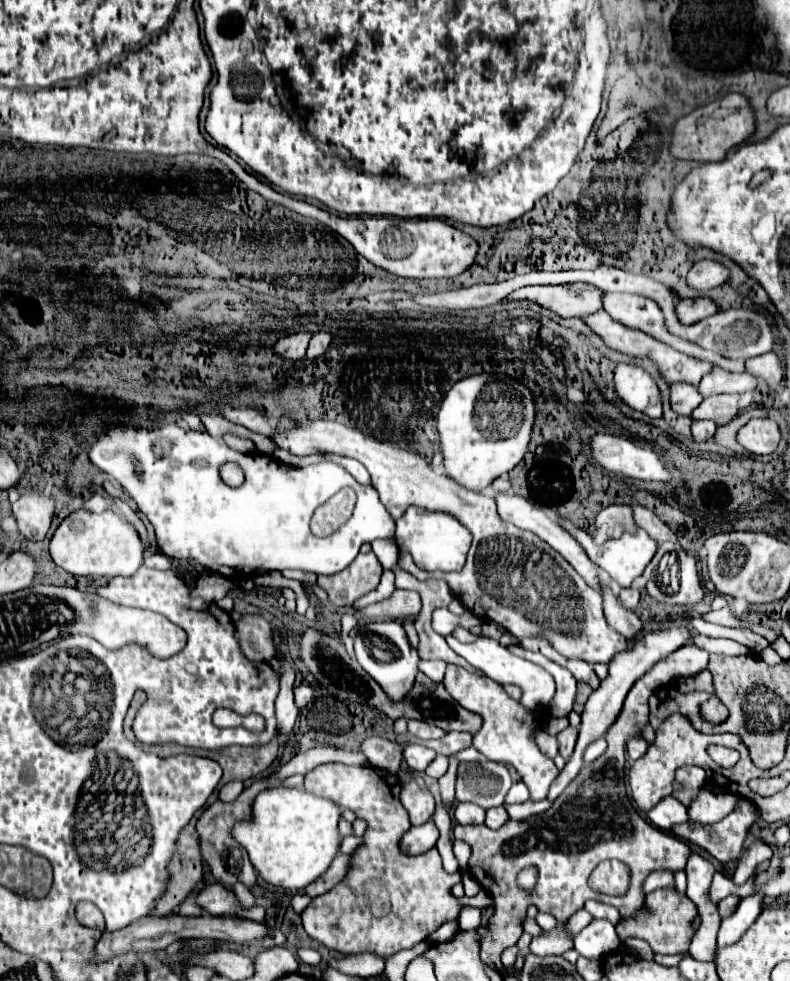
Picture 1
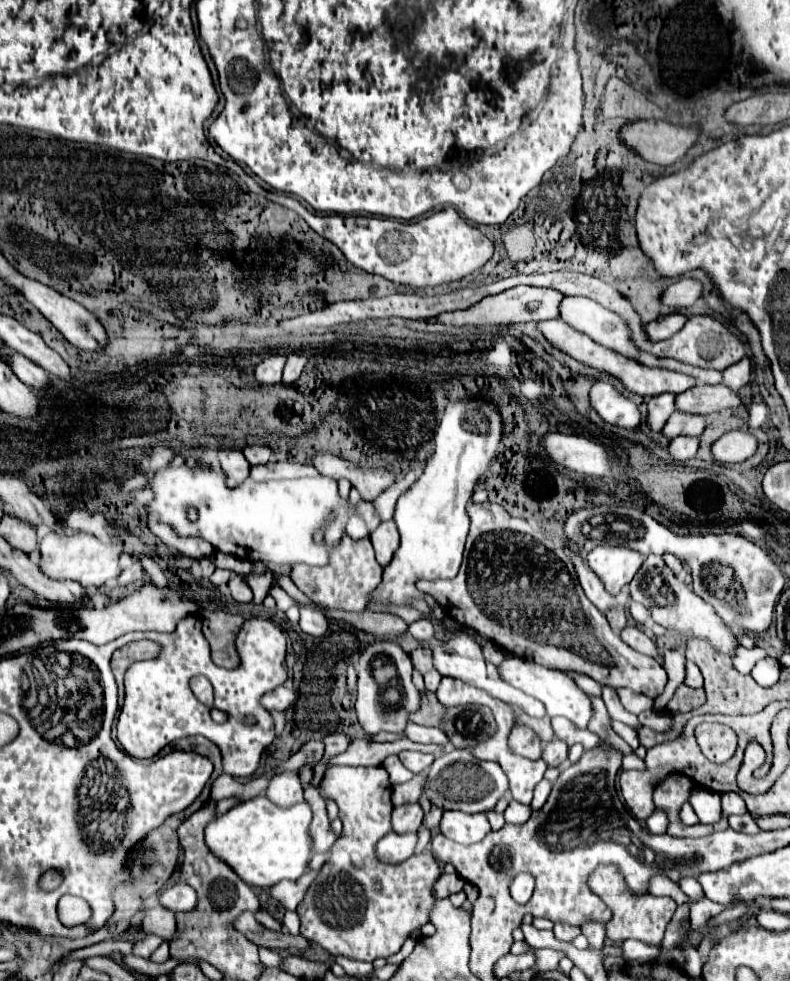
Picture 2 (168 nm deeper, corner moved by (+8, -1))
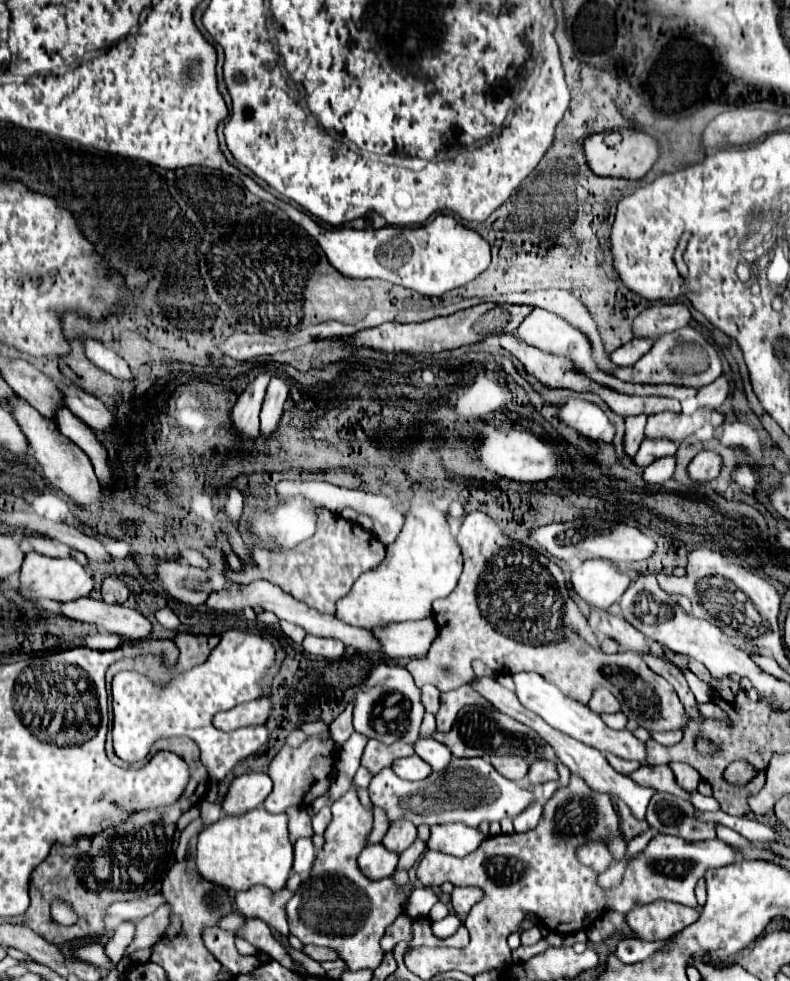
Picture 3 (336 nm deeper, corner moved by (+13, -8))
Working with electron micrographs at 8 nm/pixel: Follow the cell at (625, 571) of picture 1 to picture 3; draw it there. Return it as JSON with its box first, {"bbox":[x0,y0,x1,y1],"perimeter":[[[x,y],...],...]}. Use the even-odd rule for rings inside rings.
{"bbox":[570,560,630,610],"perimeter":[[[586,560],[570,576],[572,590],[594,608],[606,610],[630,586],[630,580],[608,560]]]}

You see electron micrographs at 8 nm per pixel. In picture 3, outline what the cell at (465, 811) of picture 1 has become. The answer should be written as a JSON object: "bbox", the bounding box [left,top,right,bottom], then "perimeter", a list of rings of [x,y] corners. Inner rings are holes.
{"bbox":[428,822,486,858],"perimeter":[[[460,822],[440,824],[440,826],[430,828],[428,848],[450,854],[450,856],[464,858],[466,854],[470,854],[478,848],[482,838],[486,838],[486,836],[480,830],[460,824]]]}

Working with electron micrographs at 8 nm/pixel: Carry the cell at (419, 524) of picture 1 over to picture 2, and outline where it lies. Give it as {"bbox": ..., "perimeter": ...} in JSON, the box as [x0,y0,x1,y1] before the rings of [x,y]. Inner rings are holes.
{"bbox":[373,397,503,605],"perimeter":[[[467,397],[459,399],[455,403],[449,403],[445,409],[445,415],[439,423],[437,435],[435,435],[435,453],[427,461],[427,467],[423,475],[405,491],[395,507],[395,525],[401,535],[399,549],[395,551],[391,563],[383,571],[383,581],[373,593],[373,599],[381,599],[387,603],[405,605],[409,597],[421,597],[421,593],[415,587],[417,579],[451,579],[459,571],[461,559],[463,559],[463,545],[469,531],[469,515],[467,515],[467,503],[471,501],[471,495],[475,491],[477,481],[489,471],[489,465],[493,457],[497,455],[497,447],[503,439],[503,417],[491,401],[485,401],[483,397]]]}

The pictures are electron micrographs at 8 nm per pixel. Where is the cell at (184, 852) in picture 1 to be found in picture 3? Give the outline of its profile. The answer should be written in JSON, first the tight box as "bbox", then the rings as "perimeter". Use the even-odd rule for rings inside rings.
{"bbox":[6,738,208,944],"perimeter":[[[162,738],[154,744],[154,748],[170,750],[184,758],[184,762],[188,764],[190,782],[184,788],[182,796],[170,806],[132,812],[126,822],[108,826],[100,834],[78,836],[74,844],[54,844],[48,858],[34,868],[30,882],[30,906],[26,916],[6,918],[8,922],[20,922],[52,944],[66,944],[84,936],[100,936],[104,934],[104,912],[110,902],[134,900],[156,884],[170,860],[176,822],[190,806],[202,800],[208,784],[208,774],[200,762],[198,746],[186,738]],[[150,848],[154,848],[154,852],[150,852]],[[54,898],[60,898],[74,908],[74,912],[78,914],[76,924],[68,928],[52,920],[50,904]]]}

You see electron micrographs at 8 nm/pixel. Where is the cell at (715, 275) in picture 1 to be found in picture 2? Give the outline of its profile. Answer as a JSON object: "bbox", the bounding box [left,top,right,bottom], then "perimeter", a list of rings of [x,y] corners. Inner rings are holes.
{"bbox":[661,277,703,307],"perimeter":[[[681,277],[679,281],[675,281],[675,283],[671,283],[667,287],[667,291],[663,293],[661,301],[665,305],[669,305],[669,307],[689,307],[701,297],[701,291],[703,291],[701,281]]]}

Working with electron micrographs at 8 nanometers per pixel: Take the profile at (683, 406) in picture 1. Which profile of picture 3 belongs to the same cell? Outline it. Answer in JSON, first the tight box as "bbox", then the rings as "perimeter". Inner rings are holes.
{"bbox":[624,416,646,456],"perimeter":[[[628,416],[624,420],[626,434],[624,434],[624,452],[626,456],[634,456],[634,452],[640,448],[640,442],[644,440],[644,426],[646,416]]]}

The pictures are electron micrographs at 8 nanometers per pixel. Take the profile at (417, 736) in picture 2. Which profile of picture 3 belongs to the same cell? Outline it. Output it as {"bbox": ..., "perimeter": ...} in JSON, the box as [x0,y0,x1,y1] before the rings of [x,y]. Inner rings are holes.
{"bbox":[414,738,452,772],"perimeter":[[[432,738],[430,740],[418,740],[414,744],[414,750],[422,760],[426,760],[432,766],[434,772],[442,772],[452,760],[452,752],[444,744],[440,744]]]}

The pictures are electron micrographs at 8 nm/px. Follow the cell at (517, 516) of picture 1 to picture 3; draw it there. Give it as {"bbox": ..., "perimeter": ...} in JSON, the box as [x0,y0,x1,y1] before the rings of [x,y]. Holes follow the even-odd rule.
{"bbox":[596,610,650,656],"perimeter":[[[596,610],[600,616],[600,632],[612,640],[618,642],[620,652],[634,652],[640,656],[646,656],[650,650],[648,640],[634,628],[630,626],[622,616],[610,616],[606,610]]]}

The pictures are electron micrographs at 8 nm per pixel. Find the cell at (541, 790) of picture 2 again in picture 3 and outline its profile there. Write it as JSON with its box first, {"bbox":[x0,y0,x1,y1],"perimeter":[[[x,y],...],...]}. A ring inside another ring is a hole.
{"bbox":[514,802,542,832],"perimeter":[[[542,802],[532,804],[526,812],[522,812],[522,816],[514,818],[514,830],[516,832],[528,832],[528,830],[536,828],[536,824],[540,820],[540,814],[542,814]]]}

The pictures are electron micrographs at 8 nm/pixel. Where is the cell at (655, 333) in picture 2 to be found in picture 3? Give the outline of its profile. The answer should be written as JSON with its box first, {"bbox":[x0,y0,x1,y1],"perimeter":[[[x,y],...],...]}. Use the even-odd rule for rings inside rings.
{"bbox":[610,340,652,366],"perimeter":[[[630,340],[628,344],[614,350],[610,354],[610,360],[616,366],[632,366],[638,358],[644,356],[644,352],[650,350],[650,344],[652,344],[652,340]]]}

